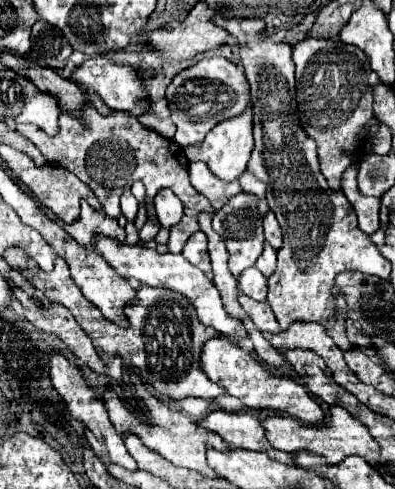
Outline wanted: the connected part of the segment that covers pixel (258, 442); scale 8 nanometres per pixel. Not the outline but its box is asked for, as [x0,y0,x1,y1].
[197,411,295,465]

